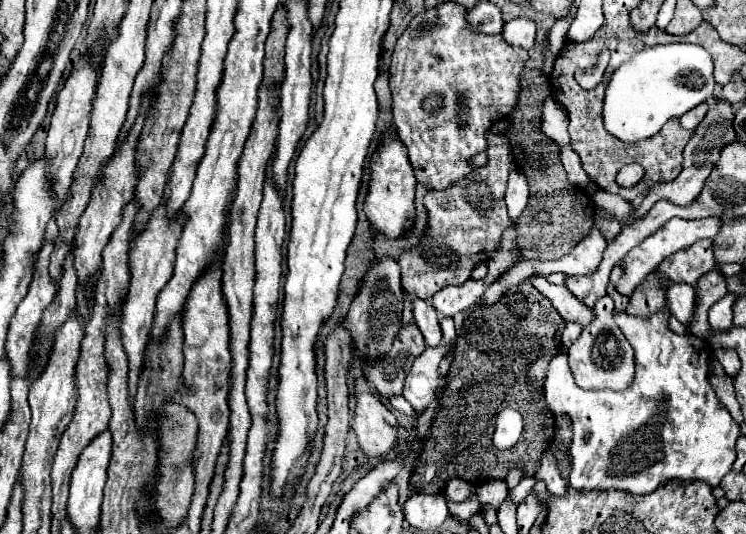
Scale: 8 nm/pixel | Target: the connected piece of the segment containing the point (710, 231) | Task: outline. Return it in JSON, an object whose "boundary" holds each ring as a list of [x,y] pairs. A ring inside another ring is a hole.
{"boundary":[[[707,217],[707,219],[671,219],[667,221],[663,227],[659,227],[653,235],[649,235],[641,245],[637,245],[635,249],[631,249],[625,259],[623,259],[623,275],[619,279],[617,285],[639,285],[667,255],[685,249],[687,245],[693,245],[699,239],[713,239],[719,229],[721,229],[723,221],[719,217]]]}

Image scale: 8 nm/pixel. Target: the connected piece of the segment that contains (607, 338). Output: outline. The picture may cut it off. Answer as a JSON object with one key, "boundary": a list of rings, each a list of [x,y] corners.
{"boundary":[[[605,295],[595,303],[595,321],[583,329],[579,339],[569,349],[569,367],[575,375],[575,381],[583,389],[611,389],[623,391],[635,379],[635,357],[633,347],[613,321],[613,299]]]}

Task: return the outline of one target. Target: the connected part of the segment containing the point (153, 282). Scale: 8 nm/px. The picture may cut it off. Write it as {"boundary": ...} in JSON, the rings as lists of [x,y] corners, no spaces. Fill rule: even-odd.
{"boundary":[[[159,205],[159,213],[155,213],[155,217],[151,217],[151,225],[147,225],[147,229],[139,233],[129,253],[131,281],[129,281],[129,291],[121,305],[119,331],[121,331],[123,349],[129,361],[129,403],[131,405],[135,403],[137,383],[143,371],[143,357],[145,357],[143,353],[145,353],[145,345],[149,341],[149,333],[153,325],[155,293],[159,293],[159,289],[163,289],[163,285],[167,283],[167,277],[171,277],[171,249],[175,249],[175,237],[179,237],[179,215],[175,217],[175,225],[163,225],[163,205]]]}

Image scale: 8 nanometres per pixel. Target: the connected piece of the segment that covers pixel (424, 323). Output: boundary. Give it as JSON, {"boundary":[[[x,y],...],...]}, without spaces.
{"boundary":[[[415,299],[413,313],[415,313],[415,323],[417,323],[419,331],[423,333],[425,345],[437,347],[441,343],[441,327],[439,327],[439,317],[437,317],[437,311],[433,309],[433,305],[427,301]]]}

